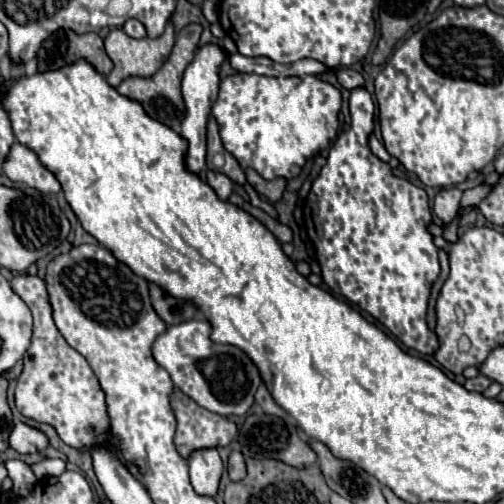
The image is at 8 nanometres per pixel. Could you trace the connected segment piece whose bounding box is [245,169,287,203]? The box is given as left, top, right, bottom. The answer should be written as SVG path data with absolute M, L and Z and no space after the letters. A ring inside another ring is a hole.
M247 169L247 171L245 171L245 175L247 175L247 181L251 183L251 187L253 187L257 193L265 195L267 199L271 199L273 203L275 203L275 201L279 201L279 199L283 197L283 191L285 191L285 185L287 185L287 181L285 181L285 179L265 181L265 179L263 179L257 171L253 171L253 169Z

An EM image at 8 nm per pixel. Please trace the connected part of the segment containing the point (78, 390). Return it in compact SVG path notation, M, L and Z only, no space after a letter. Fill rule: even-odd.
M19 273L11 277L9 285L33 313L33 337L23 359L23 375L19 375L15 389L17 409L25 417L53 425L63 443L77 451L93 449L93 441L97 441L101 433L109 433L109 441L113 441L113 449L117 449L117 437L113 437L113 431L109 429L105 393L85 357L69 347L57 331L51 317L45 281L41 277Z

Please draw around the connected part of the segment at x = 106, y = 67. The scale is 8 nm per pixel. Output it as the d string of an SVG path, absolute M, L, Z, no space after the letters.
M57 31L41 45L37 53L37 69L45 73L49 69L73 65L79 59L89 61L101 75L109 75L109 71L113 69L113 63L105 53L103 39L99 35L77 35L73 31Z

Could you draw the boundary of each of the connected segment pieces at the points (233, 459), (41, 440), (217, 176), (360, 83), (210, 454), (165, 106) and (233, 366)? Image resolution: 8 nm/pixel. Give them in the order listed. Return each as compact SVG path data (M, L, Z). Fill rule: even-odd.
M231 451L227 471L229 471L231 481L241 481L245 477L245 461L243 461L243 455L239 451Z
M15 423L9 437L9 445L19 453L41 453L49 447L49 439L43 431L27 423Z
M207 171L205 179L207 179L207 183L211 185L211 189L217 193L219 199L225 201L225 199L231 195L231 191L233 191L233 181L231 181L227 175L223 175L223 173L219 173L219 171Z
M339 69L339 71L337 71L337 79L339 79L339 83L341 83L345 89L349 89L349 91L359 89L359 87L365 87L363 75L361 75L359 71L355 71L355 69Z
M201 449L189 457L189 477L197 495L215 497L223 473L217 449Z
M189 23L185 25L179 33L177 33L177 41L175 47L169 55L169 59L165 61L165 65L153 75L153 77L127 77L125 81L121 81L121 85L117 87L117 91L137 103L141 103L141 107L145 109L145 113L153 119L157 119L159 123L171 127L173 131L181 131L181 121L185 117L185 103L181 97L181 79L183 79L183 71L185 67L191 63L193 53L199 45L199 37L203 33L203 25L199 23Z
M197 317L193 321L183 321L181 325L169 325L167 331L155 339L153 357L161 367L167 369L173 385L177 389L181 389L185 395L189 395L197 405L205 407L207 411L227 415L227 417L229 415L245 415L249 411L249 407L253 405L253 395L255 395L257 387L261 385L259 371L241 349L237 349L233 345L213 343L209 333L211 333L211 325L207 319L201 319L201 317Z

